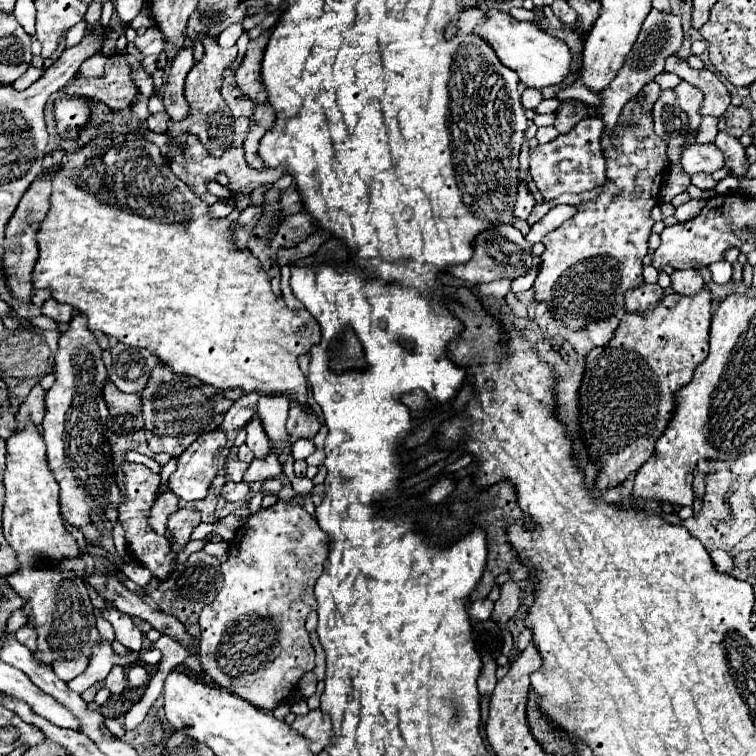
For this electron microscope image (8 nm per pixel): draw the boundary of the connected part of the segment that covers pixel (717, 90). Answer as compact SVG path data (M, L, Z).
M675 55L667 57L665 71L679 75L681 79L699 87L705 93L705 101L701 105L701 115L721 117L727 111L727 107L731 105L731 95L729 95L727 87L723 85L723 81L713 71L695 71Z

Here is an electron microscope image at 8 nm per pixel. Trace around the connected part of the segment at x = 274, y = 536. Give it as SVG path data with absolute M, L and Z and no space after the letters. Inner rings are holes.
M277 501L269 509L261 509L237 529L235 541L229 547L229 559L221 563L223 587L215 601L203 607L199 615L199 657L203 671L223 689L235 691L251 701L257 709L273 711L287 699L305 671L315 667L315 651L303 623L317 609L313 585L323 573L323 563L329 551L329 537L317 525L317 519L303 507Z

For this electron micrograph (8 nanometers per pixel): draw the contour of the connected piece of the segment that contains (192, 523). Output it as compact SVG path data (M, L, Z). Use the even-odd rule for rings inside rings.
M177 509L167 519L167 533L165 537L171 543L171 551L179 553L187 541L191 539L193 529L201 523L201 513L197 509Z

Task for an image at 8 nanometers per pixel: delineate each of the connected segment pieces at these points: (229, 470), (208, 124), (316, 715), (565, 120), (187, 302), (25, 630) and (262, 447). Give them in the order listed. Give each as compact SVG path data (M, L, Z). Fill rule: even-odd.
M229 453L229 455L227 455L227 459L225 459L225 467L223 467L225 479L231 479L231 481L241 481L241 477L243 477L243 473L245 473L245 469L247 469L247 467L249 467L247 463L239 461L233 453Z
M205 35L203 39L203 47L205 53L201 57L201 61L197 61L191 71L187 73L187 81L185 81L185 97L191 105L189 117L183 121L169 121L169 135L183 135L183 133L193 133L201 139L201 143L207 147L209 153L213 155L221 155L233 141L233 115L227 107L227 103L223 101L221 93L219 93L219 83L223 79L223 71L231 65L231 61L235 59L237 47L233 49L223 49L217 43L217 37Z
M319 709L309 711L307 715L297 715L295 721L291 723L291 729L299 731L299 735L303 735L305 739L311 741L313 753L321 753L333 737L331 721Z
M579 101L574 102L562 102L559 111L557 111L557 121L555 121L555 129L559 133L567 133L571 127L575 127L577 121L589 117L587 111L584 111L582 103Z
M137 131L129 133L107 133L97 137L93 143L79 147L73 153L67 153L67 161L61 163L57 169L49 169L53 193L51 193L51 207L47 211L47 219L39 223L37 243L39 243L39 257L35 269L31 273L33 289L49 289L53 299L59 303L67 303L75 307L81 315L87 317L87 327L91 331L103 331L117 341L131 345L131 347L145 347L155 353L165 365L173 371L197 377L203 383L209 383L217 389L243 389L243 391L261 391L261 393L287 393L291 399L297 399L301 405L307 405L307 381L299 369L297 355L307 353L315 343L319 343L321 331L317 321L311 317L309 311L291 311L285 307L283 299L275 297L271 291L269 275L263 271L259 260L251 255L247 249L235 249L229 241L229 225L227 219L211 219L207 215L209 205L193 195L185 183L175 177L161 155L157 145L137 145L139 141Z
M21 627L21 629L17 629L17 631L15 631L15 639L17 639L19 643L23 643L25 647L29 647L31 651L35 651L35 647L37 647L37 633L35 633L35 629L31 629L31 627Z
M251 419L245 429L247 429L247 447L255 453L257 459L263 459L267 453L271 453L271 443L263 431L261 421Z

